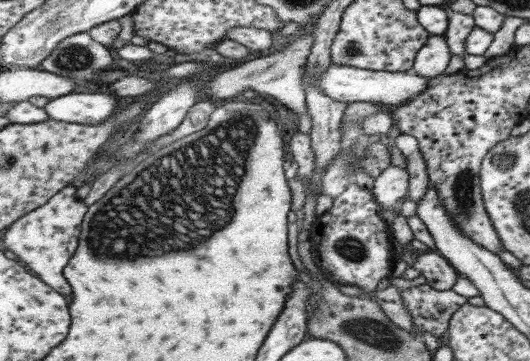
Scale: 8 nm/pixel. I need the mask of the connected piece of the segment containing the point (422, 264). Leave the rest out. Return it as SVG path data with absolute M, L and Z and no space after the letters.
M436 251L417 252L411 265L425 279L425 284L436 291L446 291L459 276L454 268Z

